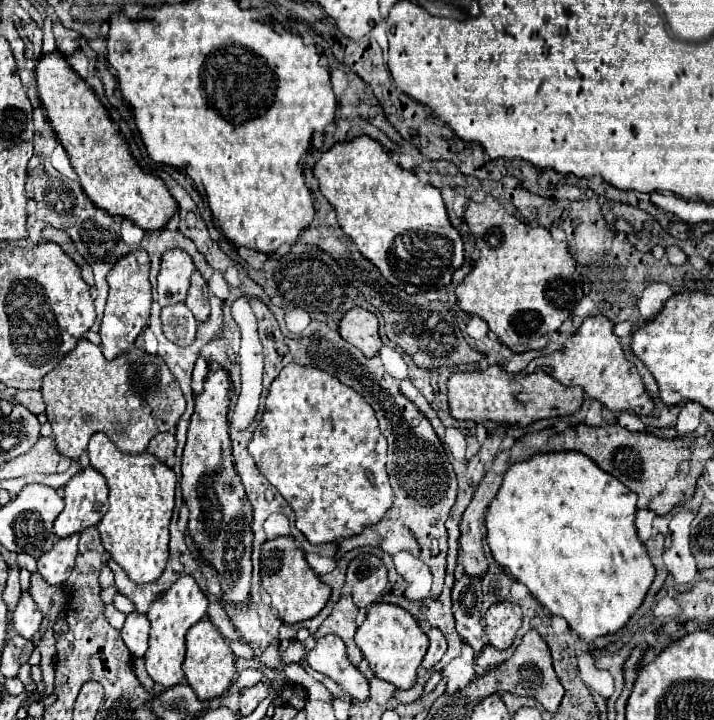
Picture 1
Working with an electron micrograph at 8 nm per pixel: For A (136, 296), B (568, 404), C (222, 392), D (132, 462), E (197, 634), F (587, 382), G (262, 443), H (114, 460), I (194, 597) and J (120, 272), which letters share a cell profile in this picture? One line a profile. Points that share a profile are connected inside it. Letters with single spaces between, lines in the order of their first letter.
A J
B
C
D H
E
F
G
I

